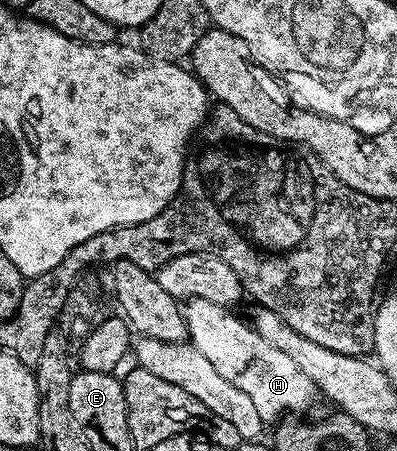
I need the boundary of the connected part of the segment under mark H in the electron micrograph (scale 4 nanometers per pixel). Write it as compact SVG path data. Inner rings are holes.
M194 297L184 306L183 312L189 329L188 340L214 365L215 371L227 379L227 383L239 387L239 391L255 403L255 411L259 411L262 422L276 422L286 415L304 414L301 412L311 408L313 400L318 400L317 385L311 383L311 379L307 379L307 375L303 375L303 371L299 371L296 363L279 351L279 347L267 343L246 318L244 321L236 317L232 308Z

